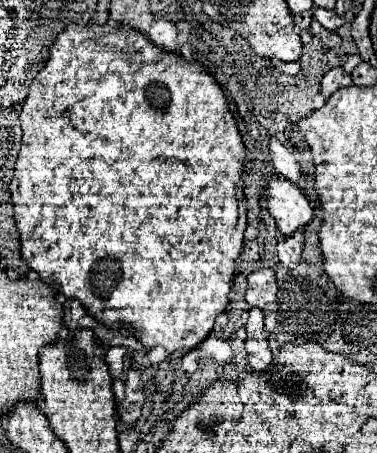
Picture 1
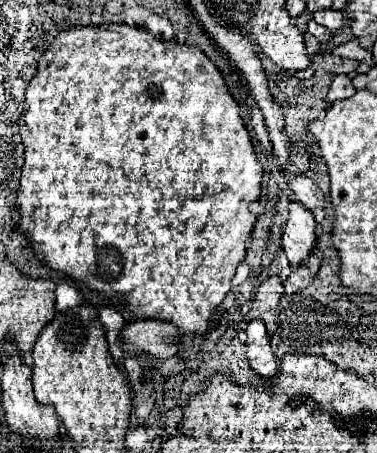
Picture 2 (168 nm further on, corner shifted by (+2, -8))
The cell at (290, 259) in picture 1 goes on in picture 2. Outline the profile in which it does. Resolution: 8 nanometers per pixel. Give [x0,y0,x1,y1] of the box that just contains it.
[284,254,320,294]

